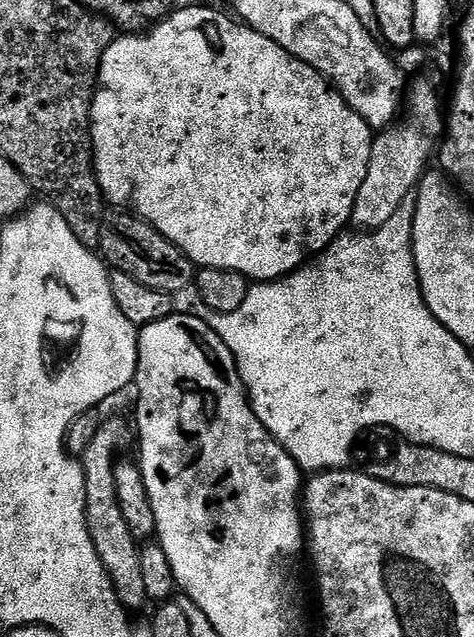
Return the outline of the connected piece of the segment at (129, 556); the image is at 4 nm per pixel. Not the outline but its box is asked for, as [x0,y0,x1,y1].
[79,417,149,611]

